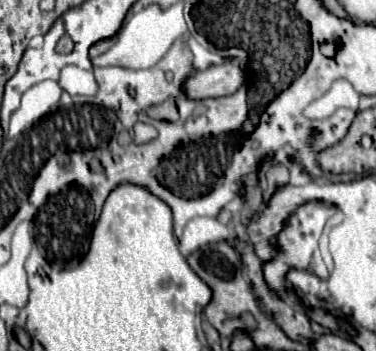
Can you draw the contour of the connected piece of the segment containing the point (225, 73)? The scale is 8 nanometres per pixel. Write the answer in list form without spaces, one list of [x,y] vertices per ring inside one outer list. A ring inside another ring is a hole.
[[[225,62],[219,66],[211,66],[207,70],[191,72],[181,88],[187,98],[203,100],[229,96],[241,86],[241,82],[245,82],[245,72],[237,64]]]

